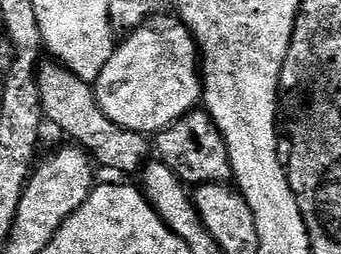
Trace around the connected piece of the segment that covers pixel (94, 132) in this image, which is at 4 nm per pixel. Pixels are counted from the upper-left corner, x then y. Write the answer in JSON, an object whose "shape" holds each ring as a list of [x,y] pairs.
{"shape":[[[49,60],[40,67],[37,77],[38,86],[41,88],[42,108],[44,117],[54,122],[63,133],[66,139],[72,140],[76,145],[80,146],[98,167],[106,166],[109,170],[118,170],[121,174],[133,174],[142,169],[150,161],[149,150],[151,154],[151,142],[146,135],[136,134],[133,130],[123,128],[119,124],[115,124],[105,115],[103,108],[97,103],[97,91],[90,83],[84,82],[79,76],[75,76],[65,66],[56,60]]]}

